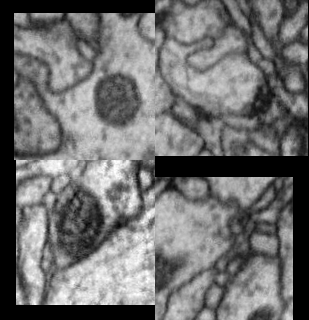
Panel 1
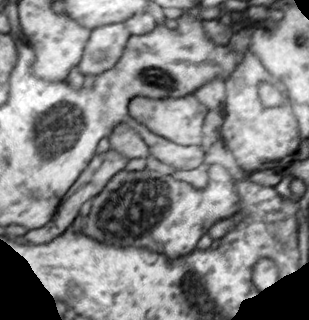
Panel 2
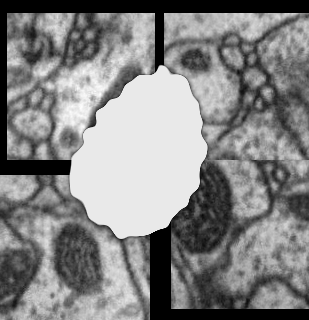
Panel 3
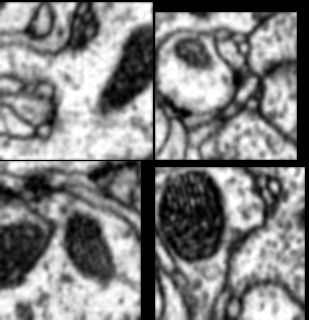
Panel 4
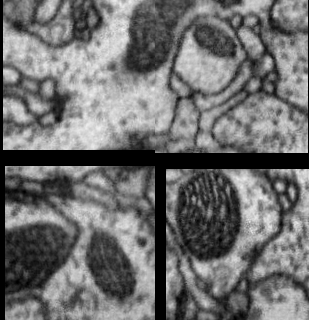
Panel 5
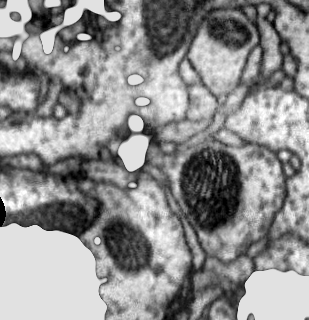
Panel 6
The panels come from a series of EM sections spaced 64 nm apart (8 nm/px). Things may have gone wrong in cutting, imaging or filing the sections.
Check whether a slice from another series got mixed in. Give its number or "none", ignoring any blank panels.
none

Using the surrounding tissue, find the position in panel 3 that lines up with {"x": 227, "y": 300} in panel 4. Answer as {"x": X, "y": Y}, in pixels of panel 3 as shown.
{"x": 232, "y": 290}

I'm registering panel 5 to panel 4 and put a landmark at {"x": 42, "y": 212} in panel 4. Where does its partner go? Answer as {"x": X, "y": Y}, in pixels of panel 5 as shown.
{"x": 59, "y": 215}

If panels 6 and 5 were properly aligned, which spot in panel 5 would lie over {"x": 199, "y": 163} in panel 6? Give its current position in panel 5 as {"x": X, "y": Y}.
{"x": 198, "y": 189}

